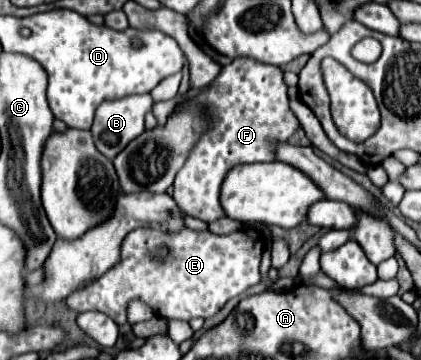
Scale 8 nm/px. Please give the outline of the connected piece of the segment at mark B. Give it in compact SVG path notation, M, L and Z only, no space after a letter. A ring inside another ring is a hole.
M129 95L117 101L101 103L95 111L95 121L91 127L95 147L107 159L115 159L129 141L145 131L143 117L151 111L151 107L151 95Z

